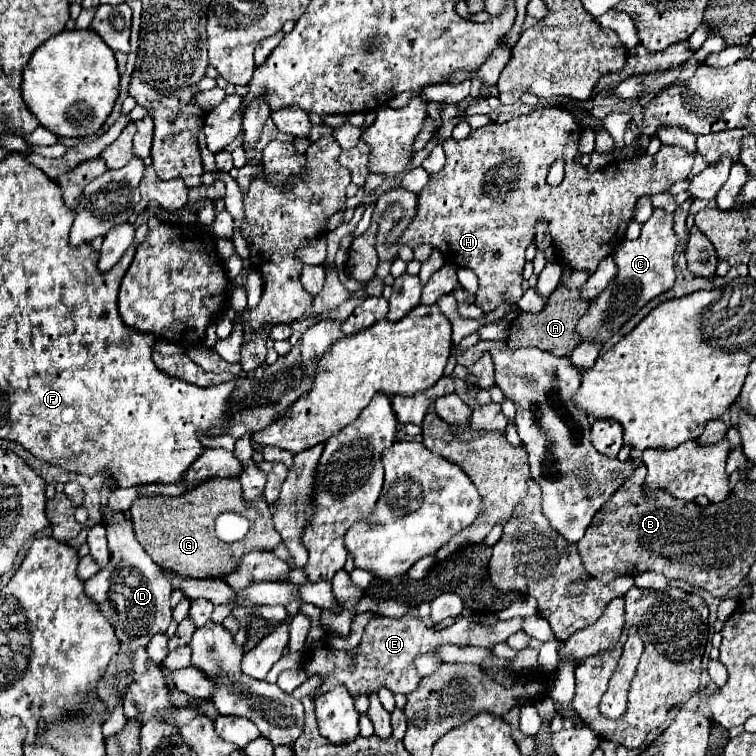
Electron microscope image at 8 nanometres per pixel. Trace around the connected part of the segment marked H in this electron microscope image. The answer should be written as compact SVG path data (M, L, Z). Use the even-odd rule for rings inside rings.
M546 106L536 108L524 116L516 116L502 124L494 122L484 128L478 128L464 140L448 138L444 142L446 164L440 172L430 176L428 184L418 194L416 216L412 218L397 244L388 247L384 244L380 246L382 250L378 250L376 246L377 254L382 252L382 256L394 256L395 260L402 245L418 246L428 242L430 246L438 246L446 262L470 268L478 276L476 306L484 312L492 312L502 302L518 302L522 298L524 250L534 238L534 226L538 218L546 218L550 236L554 240L556 256L568 262L574 270L594 272L598 268L598 262L610 256L614 248L624 240L626 226L634 216L636 200L644 194L664 192L674 182L686 180L694 164L694 154L686 154L682 152L682 148L662 146L654 156L634 156L630 160L611 163L603 170L588 174L586 167L572 162L578 152L580 132L580 124L568 110L560 106ZM558 158L566 160L564 180L558 186L550 186L546 182L546 176L550 166Z

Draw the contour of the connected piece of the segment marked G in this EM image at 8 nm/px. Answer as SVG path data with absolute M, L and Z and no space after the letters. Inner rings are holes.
M214 478L182 496L142 496L132 508L134 532L148 556L164 570L172 570L192 578L224 578L234 572L244 554L252 550L272 552L282 540L272 526L272 516L266 500L258 504L242 504L242 490L238 478ZM222 512L236 512L250 520L248 534L232 544L218 540L214 534L214 518Z

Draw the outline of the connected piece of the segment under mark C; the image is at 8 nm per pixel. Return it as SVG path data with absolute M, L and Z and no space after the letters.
M654 210L652 224L646 220L642 224L640 238L630 244L630 240L624 240L616 252L612 254L618 264L618 274L612 280L612 284L592 300L588 312L582 316L582 320L576 326L576 332L586 338L598 338L602 344L620 330L620 326L634 316L646 302L656 298L658 294L670 290L674 286L674 252L678 246L678 238L672 230L674 214L664 210Z

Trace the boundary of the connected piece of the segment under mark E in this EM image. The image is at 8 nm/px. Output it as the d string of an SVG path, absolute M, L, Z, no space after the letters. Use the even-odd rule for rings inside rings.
M408 614L402 618L372 616L364 628L364 636L358 646L358 656L346 656L344 650L320 646L304 656L304 668L308 670L308 676L318 672L324 678L324 684L312 696L320 696L322 692L336 688L338 684L344 684L352 696L378 692L382 686L386 686L394 694L408 694L420 682L420 676L418 672L414 672L414 664L412 664L412 660L418 654L430 652L440 644L458 644L458 646L468 644L468 646L490 648L496 642L504 642L510 634L520 632L522 624L524 624L524 618L512 618L512 620L498 620L496 626L484 628L480 624L470 626L468 618L456 618L452 626L444 630L432 630L432 628L426 628L420 618L408 616Z

